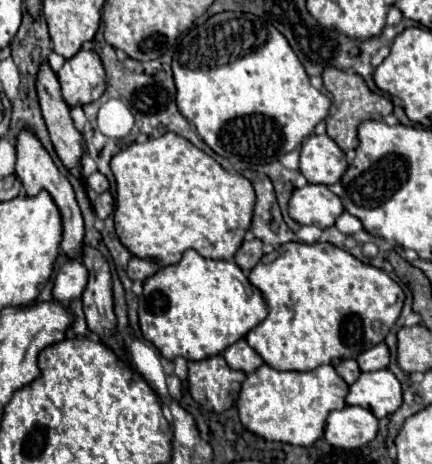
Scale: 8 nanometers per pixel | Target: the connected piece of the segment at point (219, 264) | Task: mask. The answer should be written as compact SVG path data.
M188 250L178 264L166 266L154 276L146 278L142 300L138 306L142 336L152 342L168 360L174 360L178 356L186 360L204 360L222 354L228 346L232 346L232 342L238 342L254 326L258 326L266 318L266 314L268 310L260 290L248 282L246 274L234 262L208 260L202 258L196 250Z

